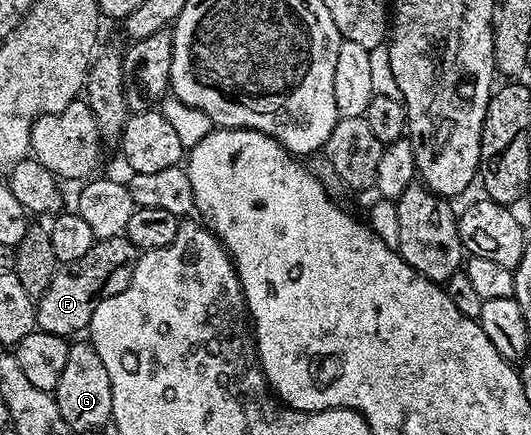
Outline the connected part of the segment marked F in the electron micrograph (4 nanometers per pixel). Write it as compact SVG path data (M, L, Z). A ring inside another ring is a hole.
M122 234L95 242L93 249L89 249L89 253L85 253L79 263L60 266L53 277L53 285L49 285L49 289L38 296L35 308L38 330L64 337L75 337L71 335L78 331L86 332L91 326L91 318L97 305L129 286L140 254L139 248L134 247L126 234Z

